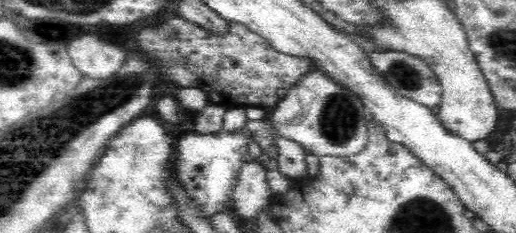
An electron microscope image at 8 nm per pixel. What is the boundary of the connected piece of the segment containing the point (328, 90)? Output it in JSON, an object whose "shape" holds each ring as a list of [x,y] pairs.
{"shape":[[[310,71],[299,83],[287,91],[284,101],[269,110],[268,119],[248,120],[244,130],[252,132],[256,143],[268,149],[280,137],[300,143],[314,155],[338,155],[338,158],[360,153],[369,141],[369,123],[361,100],[322,71]]]}

